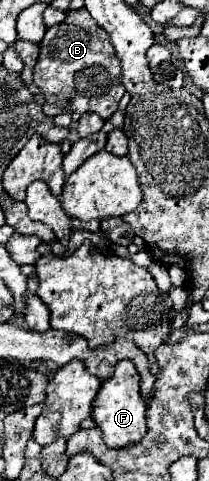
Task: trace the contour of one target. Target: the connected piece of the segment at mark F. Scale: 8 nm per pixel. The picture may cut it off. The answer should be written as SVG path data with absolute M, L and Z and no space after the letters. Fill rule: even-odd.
M123 359L115 365L113 375L107 381L103 381L101 391L97 393L95 403L93 403L93 415L91 417L97 423L97 427L103 431L103 441L107 443L107 447L121 449L121 447L139 443L147 433L145 411L147 411L147 405L139 393L139 375L137 375L133 363Z

